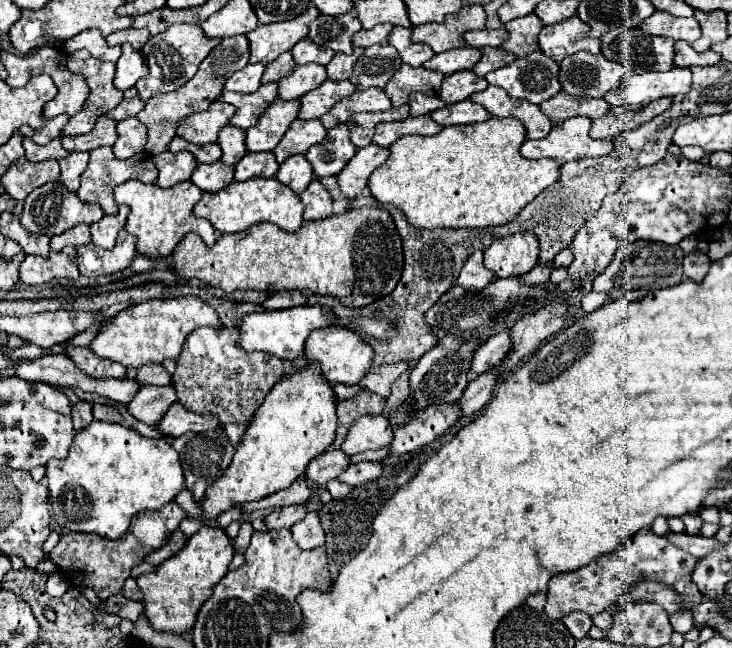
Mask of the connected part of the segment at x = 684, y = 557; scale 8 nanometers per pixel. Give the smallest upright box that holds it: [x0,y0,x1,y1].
[545,529,703,619]

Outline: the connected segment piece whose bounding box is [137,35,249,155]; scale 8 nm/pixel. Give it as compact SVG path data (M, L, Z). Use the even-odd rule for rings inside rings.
M239 35L239 37L229 37L229 39L223 39L211 53L209 57L199 65L199 71L195 73L193 79L189 79L183 87L179 87L177 91L173 93L163 93L163 95L155 95L151 101L145 103L143 111L137 115L137 119L147 127L149 131L149 137L147 137L147 145L145 145L145 151L149 155L157 155L157 153L163 153L167 143L171 141L171 137L175 135L179 123L193 115L193 113L201 113L205 111L223 91L223 85L225 81L239 69L243 69L247 65L247 59L249 59L249 49L247 49L247 37L245 35Z

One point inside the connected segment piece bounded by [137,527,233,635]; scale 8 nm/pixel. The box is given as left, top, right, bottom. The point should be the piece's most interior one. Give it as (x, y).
(173, 592)

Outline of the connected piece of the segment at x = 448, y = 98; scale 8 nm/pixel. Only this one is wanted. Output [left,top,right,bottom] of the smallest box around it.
[439,71,489,105]

